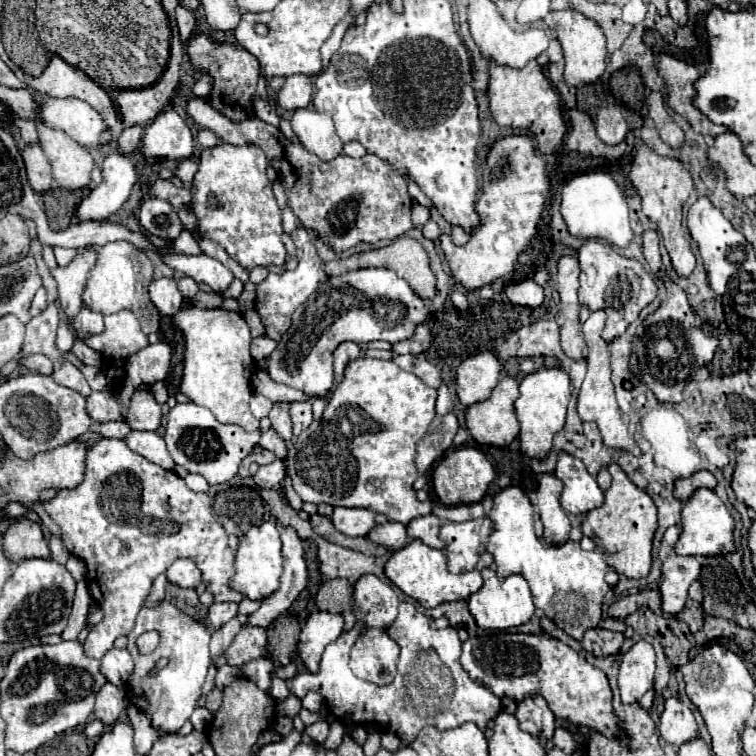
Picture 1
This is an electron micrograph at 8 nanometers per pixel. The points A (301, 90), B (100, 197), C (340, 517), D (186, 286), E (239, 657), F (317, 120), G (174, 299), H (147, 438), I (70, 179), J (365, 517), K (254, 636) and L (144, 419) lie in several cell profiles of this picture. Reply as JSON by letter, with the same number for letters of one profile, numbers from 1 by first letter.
{"A":1,"B":2,"C":3,"D":4,"E":5,"F":6,"G":7,"H":8,"I":9,"J":3,"K":5,"L":10}

